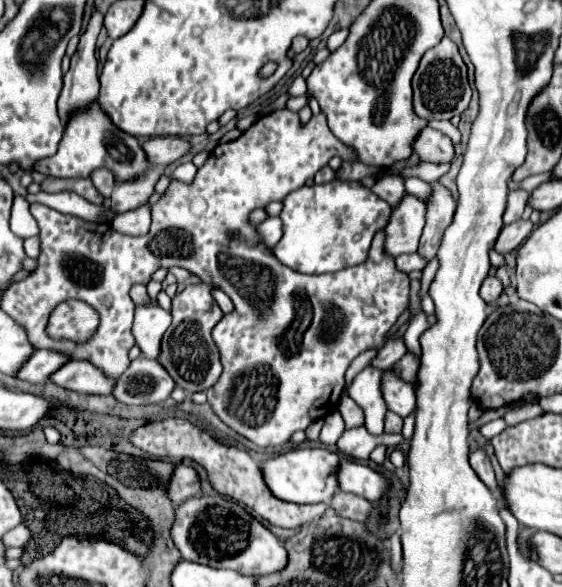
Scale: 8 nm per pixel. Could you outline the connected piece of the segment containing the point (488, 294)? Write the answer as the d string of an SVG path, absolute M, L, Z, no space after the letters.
M488 275L480 287L480 297L486 301L486 303L494 303L502 293L502 283L494 277L494 275Z

